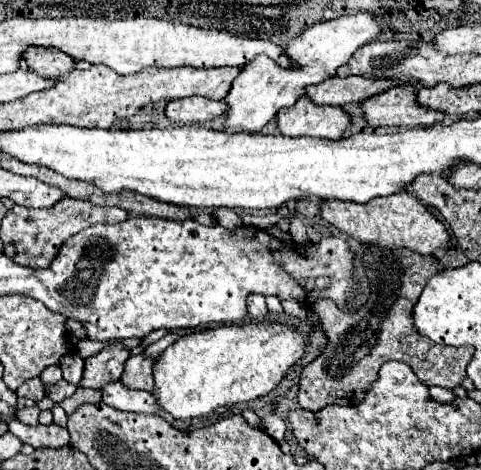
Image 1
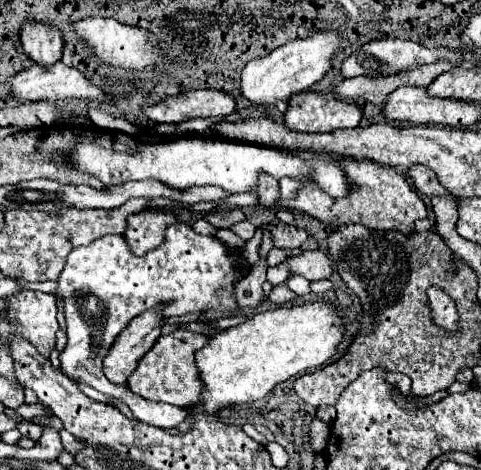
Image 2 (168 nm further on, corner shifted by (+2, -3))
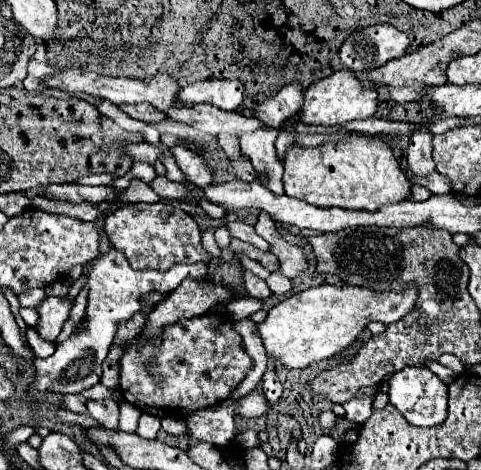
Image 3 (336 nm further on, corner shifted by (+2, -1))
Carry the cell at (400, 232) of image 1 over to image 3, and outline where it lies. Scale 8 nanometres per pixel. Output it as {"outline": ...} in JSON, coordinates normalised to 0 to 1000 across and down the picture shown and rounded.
{"outline":[[[730,291],[717,304],[676,304],[667,313],[630,317],[609,309],[593,330],[593,368],[588,394],[593,411],[613,423],[634,423],[659,440],[709,440],[726,449],[784,449],[792,432],[834,432],[854,419],[854,389],[830,355],[825,334],[792,296],[759,296],[759,291]]]}

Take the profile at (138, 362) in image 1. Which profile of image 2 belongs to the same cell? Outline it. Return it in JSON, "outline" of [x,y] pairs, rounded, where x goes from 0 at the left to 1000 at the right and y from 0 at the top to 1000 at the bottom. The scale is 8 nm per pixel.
{"outline":[[[372,700],[351,713],[335,713],[326,730],[306,747],[306,755],[293,760],[285,785],[268,798],[264,823],[281,840],[293,840],[297,849],[310,849],[310,853],[339,853],[380,870],[405,866],[405,857],[414,857],[422,836],[422,811],[414,806],[405,751],[418,738],[426,738],[430,726],[435,726],[430,713],[385,704],[385,700]]]}

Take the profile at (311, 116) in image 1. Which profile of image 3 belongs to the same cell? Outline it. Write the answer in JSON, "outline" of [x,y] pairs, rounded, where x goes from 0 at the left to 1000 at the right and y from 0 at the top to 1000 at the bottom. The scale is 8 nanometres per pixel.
{"outline":[[[713,147],[713,151],[701,151],[651,181],[642,181],[630,198],[630,228],[622,236],[622,249],[634,266],[676,266],[676,270],[692,270],[692,266],[717,266],[726,257],[738,257],[738,253],[763,253],[780,240],[784,232],[784,198],[780,189],[759,189],[746,168]]]}

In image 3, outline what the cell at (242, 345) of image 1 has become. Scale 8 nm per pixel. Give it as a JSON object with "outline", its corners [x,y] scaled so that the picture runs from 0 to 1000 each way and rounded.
{"outline":[[[659,606],[613,623],[559,657],[551,683],[534,687],[530,709],[547,721],[559,768],[572,777],[584,772],[597,785],[634,785],[647,772],[684,764],[726,738],[767,683],[792,683],[800,691],[830,683],[859,657],[863,636],[863,606],[850,606],[838,623],[780,623],[738,606]]]}

